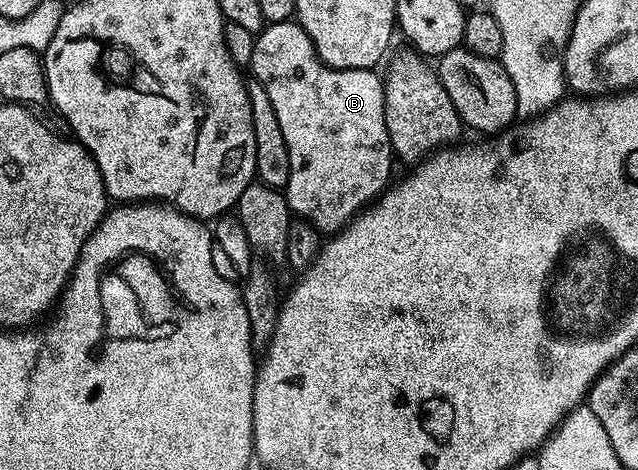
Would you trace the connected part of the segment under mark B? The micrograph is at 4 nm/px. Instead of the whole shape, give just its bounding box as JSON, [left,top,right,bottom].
[249,20,393,235]

